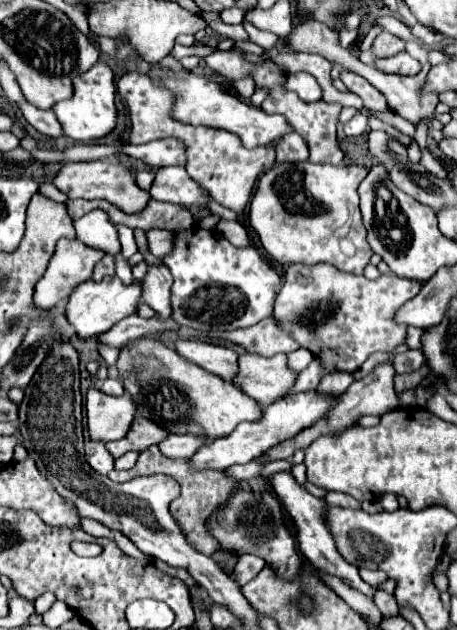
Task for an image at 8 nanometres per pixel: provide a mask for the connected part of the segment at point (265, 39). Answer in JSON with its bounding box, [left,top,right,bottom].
[243,23,279,57]

